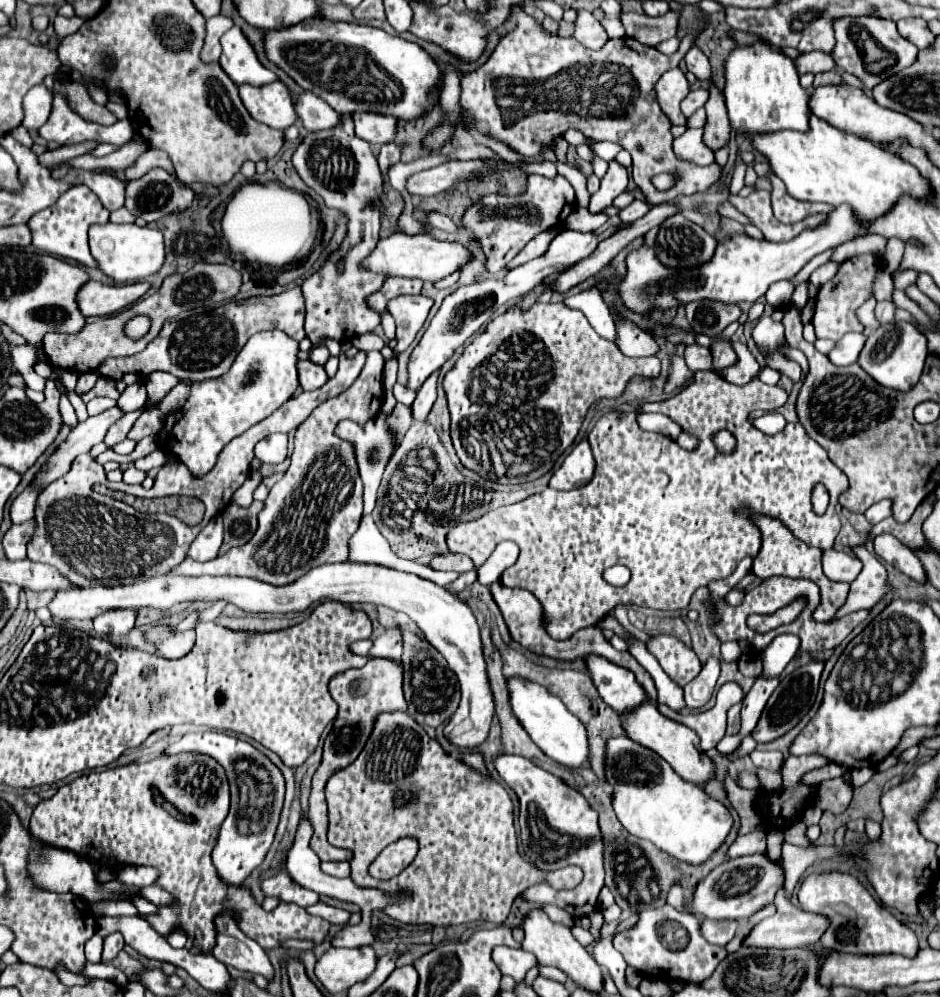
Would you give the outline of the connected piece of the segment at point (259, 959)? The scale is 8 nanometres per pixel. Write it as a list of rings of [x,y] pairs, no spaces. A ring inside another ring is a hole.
[[[224,913],[216,919],[216,929],[218,929],[218,939],[212,955],[220,963],[240,971],[258,973],[268,981],[274,977],[274,967],[266,951],[236,927],[236,921],[230,913]]]

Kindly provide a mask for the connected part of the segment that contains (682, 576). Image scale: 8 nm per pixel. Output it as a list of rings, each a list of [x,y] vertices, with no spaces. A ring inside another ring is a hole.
[[[696,371],[694,377],[692,377],[692,381],[690,381],[678,395],[674,395],[674,397],[670,397],[670,399],[666,399],[666,401],[650,403],[650,405],[638,405],[636,411],[630,411],[630,413],[610,411],[610,413],[606,413],[606,415],[600,417],[600,421],[596,423],[595,427],[587,436],[594,459],[596,459],[596,471],[594,471],[594,477],[592,477],[592,481],[590,481],[588,485],[584,485],[584,487],[580,487],[580,489],[572,489],[572,491],[556,491],[556,489],[550,489],[550,487],[548,487],[548,489],[544,489],[542,493],[536,493],[536,495],[532,495],[532,497],[528,497],[528,499],[524,499],[524,501],[520,501],[520,503],[516,503],[516,505],[494,509],[494,511],[482,515],[482,517],[476,519],[476,521],[470,521],[470,523],[458,523],[458,525],[454,525],[454,527],[450,529],[450,533],[448,533],[448,537],[446,537],[448,549],[450,549],[452,553],[468,555],[468,557],[474,561],[474,567],[480,567],[480,563],[484,563],[484,561],[488,559],[488,555],[494,551],[496,543],[500,543],[500,541],[504,541],[504,539],[516,541],[518,547],[520,547],[520,557],[518,557],[518,561],[504,573],[504,577],[502,577],[500,581],[502,581],[502,585],[506,585],[506,587],[516,585],[516,587],[526,589],[526,591],[530,591],[532,595],[536,595],[536,599],[538,599],[540,605],[542,605],[544,629],[548,631],[548,635],[550,635],[552,639],[570,639],[576,631],[580,631],[580,629],[584,629],[584,627],[598,625],[618,603],[638,605],[638,607],[650,607],[650,609],[684,609],[684,607],[688,605],[692,593],[694,593],[698,587],[708,585],[710,579],[728,577],[744,557],[756,557],[756,555],[758,555],[760,545],[762,545],[762,537],[760,537],[760,529],[758,529],[756,523],[752,521],[752,515],[768,515],[768,517],[780,519],[780,521],[792,531],[792,535],[798,537],[800,541],[804,541],[806,545],[812,545],[812,547],[818,547],[818,549],[828,549],[828,547],[834,545],[834,539],[836,539],[836,535],[838,535],[838,531],[840,531],[840,519],[838,519],[834,507],[836,507],[836,503],[838,503],[840,493],[844,493],[844,489],[848,489],[848,479],[846,479],[846,475],[828,459],[826,451],[824,451],[818,443],[814,443],[814,439],[808,437],[808,433],[804,431],[802,423],[788,423],[780,433],[767,436],[763,434],[762,431],[758,431],[750,419],[748,419],[750,411],[754,411],[754,409],[774,411],[774,409],[782,407],[782,405],[786,403],[786,397],[788,397],[788,393],[786,393],[782,387],[768,387],[768,385],[764,385],[760,379],[752,379],[752,381],[746,383],[746,385],[734,385],[734,383],[728,383],[728,381],[726,381],[720,373],[716,373],[716,371]],[[644,411],[668,413],[686,433],[690,433],[690,435],[694,435],[694,437],[698,439],[698,447],[692,449],[692,451],[688,451],[688,449],[680,447],[676,441],[672,441],[670,437],[664,437],[664,435],[660,435],[660,433],[646,433],[646,431],[642,431],[642,429],[638,427],[638,423],[636,423],[636,415],[638,415],[638,413],[644,413]],[[718,429],[728,429],[728,431],[732,431],[732,433],[736,435],[738,447],[736,447],[734,453],[724,455],[724,453],[720,453],[720,451],[714,447],[714,443],[712,443],[712,433],[716,433]],[[816,483],[822,483],[822,485],[828,489],[828,493],[830,493],[830,505],[828,505],[826,515],[822,515],[822,517],[814,515],[812,505],[810,505],[810,493],[812,493],[812,487],[814,487]],[[612,565],[624,565],[624,567],[630,569],[632,577],[630,577],[630,581],[628,581],[624,587],[614,587],[614,585],[610,585],[610,583],[604,581],[602,573],[604,573],[608,567],[612,567]]]

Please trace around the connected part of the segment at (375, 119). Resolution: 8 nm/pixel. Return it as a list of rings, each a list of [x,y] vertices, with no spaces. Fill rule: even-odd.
[[[352,113],[356,135],[372,145],[392,143],[396,139],[396,119],[378,113]]]

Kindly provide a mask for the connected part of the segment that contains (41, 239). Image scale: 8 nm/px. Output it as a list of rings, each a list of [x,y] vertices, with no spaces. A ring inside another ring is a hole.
[[[78,185],[68,189],[66,193],[60,195],[60,199],[52,205],[46,207],[44,211],[38,211],[30,221],[30,233],[32,233],[32,247],[36,247],[42,253],[48,253],[52,257],[62,257],[62,259],[72,259],[78,261],[86,267],[96,267],[96,261],[90,255],[88,249],[88,227],[92,223],[106,223],[108,221],[108,211],[104,213],[102,203],[98,197],[85,185]]]

